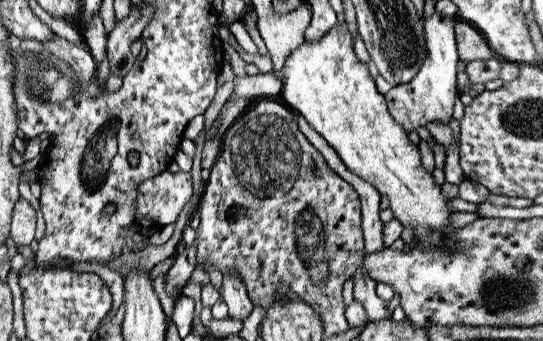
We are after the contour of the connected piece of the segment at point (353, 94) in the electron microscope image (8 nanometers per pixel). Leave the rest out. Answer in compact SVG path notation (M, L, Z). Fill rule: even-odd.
M342 22L322 38L296 48L280 70L282 92L278 100L306 116L310 128L340 154L346 168L370 182L382 198L388 198L388 208L394 212L394 218L404 226L414 226L414 236L420 236L420 244L440 246L450 242L454 232L442 230L454 212L450 200L440 194L440 186L434 184L432 174L420 168L418 146L394 122L386 96L376 90L372 70L356 56L352 40L348 26Z

